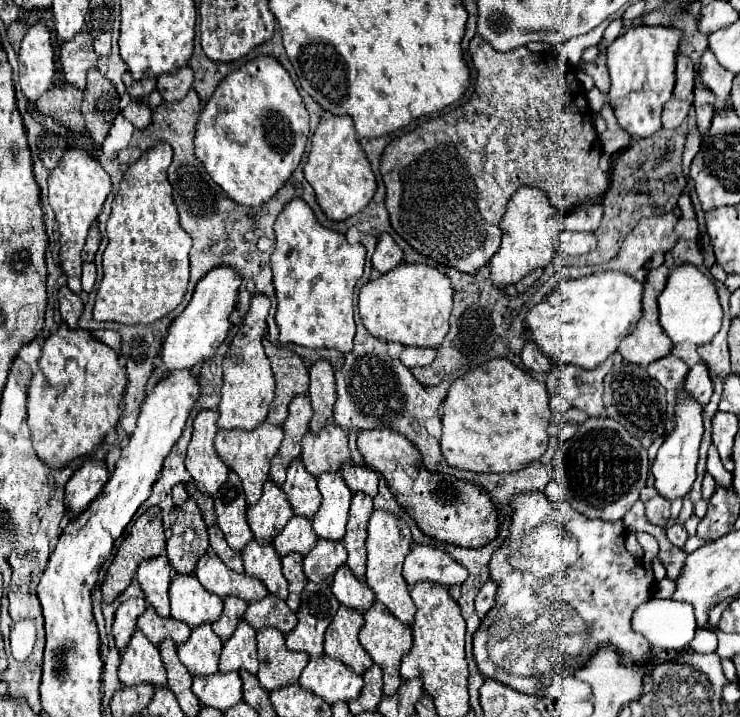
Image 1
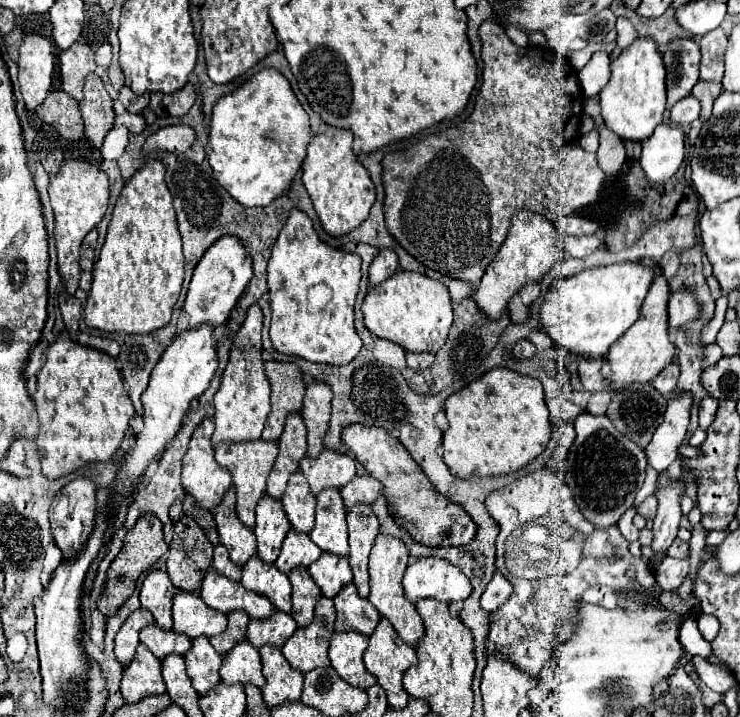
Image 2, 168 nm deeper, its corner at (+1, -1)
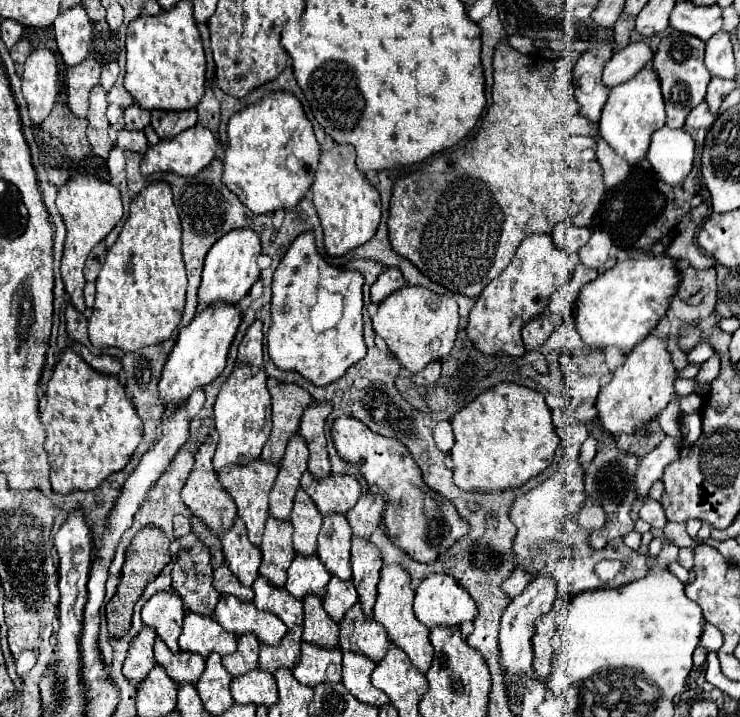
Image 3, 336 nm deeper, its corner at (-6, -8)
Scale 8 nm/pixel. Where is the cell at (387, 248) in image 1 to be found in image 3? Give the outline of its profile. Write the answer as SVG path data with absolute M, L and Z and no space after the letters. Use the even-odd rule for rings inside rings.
M396 268L384 270L378 276L378 280L372 284L372 290L370 290L372 292L372 302L374 304L384 302L392 292L400 290L404 284L406 284L406 280L404 280L404 276L402 276L400 270L396 270Z

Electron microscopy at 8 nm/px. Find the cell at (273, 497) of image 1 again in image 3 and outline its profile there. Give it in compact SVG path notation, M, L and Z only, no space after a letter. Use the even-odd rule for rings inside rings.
M270 516L266 522L260 550L262 550L260 574L272 586L284 588L286 570L296 556L294 548L292 548L292 524L276 520Z

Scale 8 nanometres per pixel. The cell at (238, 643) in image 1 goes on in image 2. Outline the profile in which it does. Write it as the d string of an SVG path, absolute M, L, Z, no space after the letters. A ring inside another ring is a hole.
M239 641L225 657L219 669L221 681L227 685L233 683L253 683L261 687L265 683L261 673L261 659L259 651L247 641Z

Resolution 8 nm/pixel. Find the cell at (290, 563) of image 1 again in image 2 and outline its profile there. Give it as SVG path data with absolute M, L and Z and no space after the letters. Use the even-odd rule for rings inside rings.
M291 569L287 573L291 585L293 585L293 609L291 615L297 621L299 627L305 627L313 621L313 609L317 603L317 597L321 595L319 587L315 585L315 581L311 579L311 575L307 573L307 569Z

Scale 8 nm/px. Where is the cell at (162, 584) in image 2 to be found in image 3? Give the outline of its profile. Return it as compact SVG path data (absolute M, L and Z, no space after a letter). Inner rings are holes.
M158 592L142 608L142 622L156 630L156 636L176 654L182 632L184 604L176 592Z

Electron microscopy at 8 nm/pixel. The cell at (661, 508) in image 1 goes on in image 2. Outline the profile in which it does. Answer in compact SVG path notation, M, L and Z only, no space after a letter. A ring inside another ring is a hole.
M649 495L649 497L637 507L637 513L641 513L647 521L651 521L651 519L655 517L655 513L657 513L657 499L655 499L653 495Z

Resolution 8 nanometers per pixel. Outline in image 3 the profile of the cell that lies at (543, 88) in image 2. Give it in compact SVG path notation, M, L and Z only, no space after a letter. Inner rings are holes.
M502 40L496 46L494 52L494 88L492 88L492 106L488 108L488 114L480 126L480 130L476 132L476 136L456 154L450 156L442 156L438 160L434 160L430 166L422 168L416 174L406 174L400 176L394 184L394 194L390 200L390 218L388 218L388 238L392 244L392 250L400 256L404 256L406 260L410 260L412 264L416 264L416 268L420 268L420 272L424 272L424 276L428 276L432 282L442 284L444 288L470 296L470 298L478 298L480 292L486 288L486 284L490 280L494 280L512 260L512 256L516 254L516 248L520 246L520 242L532 234L550 234L552 228L558 222L572 222L576 226L590 226L590 220L594 216L594 212L600 206L600 200L604 196L604 182L602 182L602 168L596 160L592 162L582 162L578 156L574 156L574 150L568 146L568 132L564 128L564 120L572 118L578 114L578 102L574 98L574 66L570 60L566 58L558 58L558 60L544 60L538 54L520 54L516 50L512 50L506 40Z

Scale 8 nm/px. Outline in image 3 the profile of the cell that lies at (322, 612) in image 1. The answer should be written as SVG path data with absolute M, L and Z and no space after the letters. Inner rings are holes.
M302 642L302 656L292 670L296 680L304 686L314 688L320 682L340 682L342 652L340 648L320 648L316 644Z

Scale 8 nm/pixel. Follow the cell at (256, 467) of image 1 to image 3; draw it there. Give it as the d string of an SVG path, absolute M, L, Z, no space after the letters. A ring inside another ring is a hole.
M254 460L248 466L228 466L218 474L218 480L220 480L222 488L232 496L232 500L238 508L238 516L246 524L248 540L254 546L260 546L260 542L262 542L262 532L264 532L266 518L268 518L268 492L274 486L276 476L278 476L278 466L264 464L262 460Z

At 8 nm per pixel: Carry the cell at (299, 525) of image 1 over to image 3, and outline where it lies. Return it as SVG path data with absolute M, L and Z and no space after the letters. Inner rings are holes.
M296 556L288 568L288 580L284 588L298 600L304 600L308 594L324 596L328 580L330 576L316 556Z

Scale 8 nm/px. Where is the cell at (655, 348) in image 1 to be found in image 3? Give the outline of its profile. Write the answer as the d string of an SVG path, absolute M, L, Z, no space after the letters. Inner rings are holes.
M654 334L646 336L646 340L642 340L628 354L626 364L614 372L612 382L600 388L596 402L600 428L610 436L632 434L636 432L636 428L644 426L644 422L658 418L658 414L674 398L674 380L676 370L666 350L666 338L658 338Z

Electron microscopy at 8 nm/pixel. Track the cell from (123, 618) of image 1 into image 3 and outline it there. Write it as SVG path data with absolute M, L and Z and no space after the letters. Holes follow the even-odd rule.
M144 626L140 630L140 634L132 640L128 656L126 656L124 666L122 666L122 674L130 682L138 682L140 684L148 676L150 668L156 664L154 662L154 654L152 654L154 640L156 640L156 632L150 626Z

